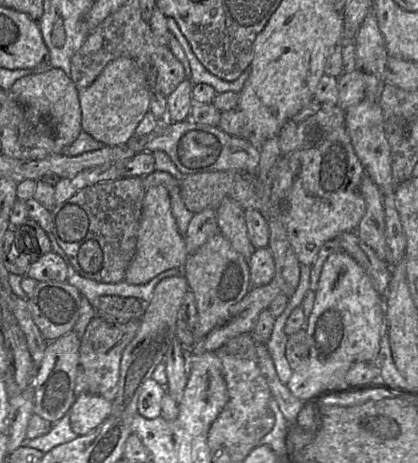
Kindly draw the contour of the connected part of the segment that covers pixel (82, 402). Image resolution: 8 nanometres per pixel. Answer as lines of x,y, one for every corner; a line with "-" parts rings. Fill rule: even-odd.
81,394
69,409
70,426
78,435
87,435
109,416
112,402
102,396

